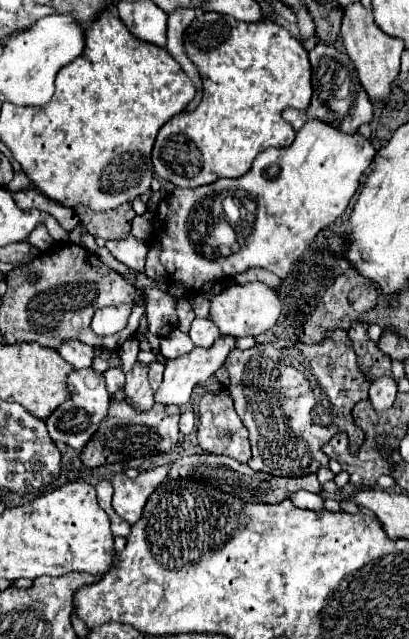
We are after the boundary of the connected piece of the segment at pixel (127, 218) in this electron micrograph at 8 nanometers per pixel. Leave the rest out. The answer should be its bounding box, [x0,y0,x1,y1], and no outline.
[80,203,136,239]

